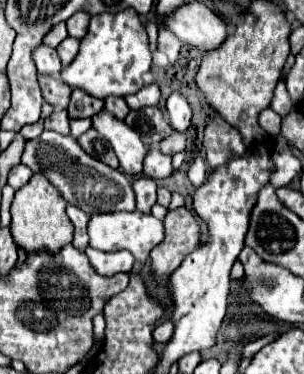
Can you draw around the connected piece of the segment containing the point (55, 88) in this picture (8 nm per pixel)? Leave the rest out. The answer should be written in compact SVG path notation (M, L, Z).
M39 74L39 84L41 84L41 92L43 98L57 110L57 108L67 108L69 104L69 96L71 96L71 88L51 76L43 76Z

